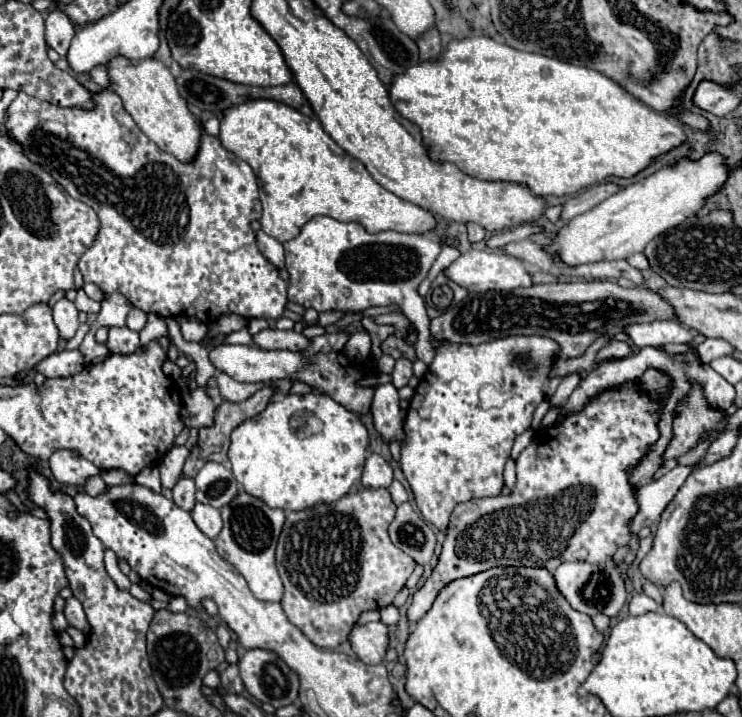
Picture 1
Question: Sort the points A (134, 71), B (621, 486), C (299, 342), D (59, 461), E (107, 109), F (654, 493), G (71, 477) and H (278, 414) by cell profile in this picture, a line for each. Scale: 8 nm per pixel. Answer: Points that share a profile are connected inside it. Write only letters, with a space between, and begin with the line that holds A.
A
B
C
D G
E
F
H

